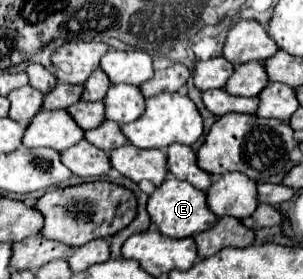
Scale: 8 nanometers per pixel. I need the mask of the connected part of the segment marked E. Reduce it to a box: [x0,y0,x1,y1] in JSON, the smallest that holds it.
[146,177,216,239]

